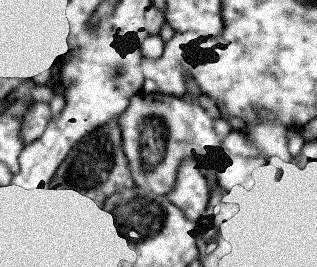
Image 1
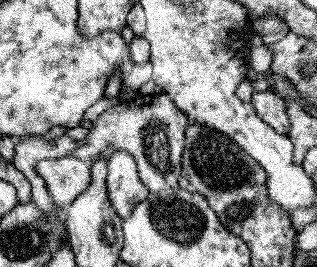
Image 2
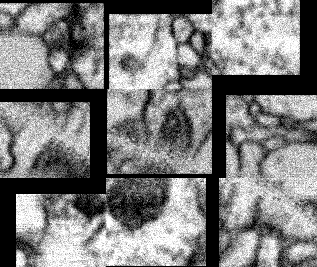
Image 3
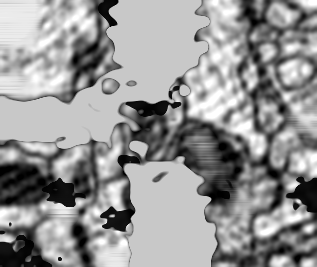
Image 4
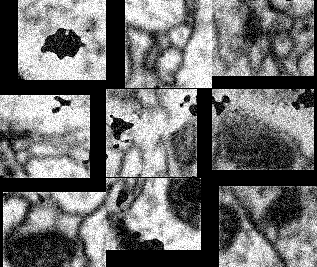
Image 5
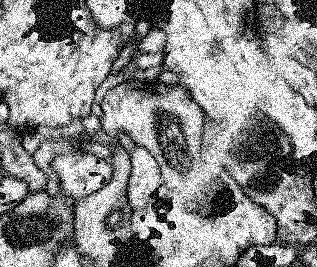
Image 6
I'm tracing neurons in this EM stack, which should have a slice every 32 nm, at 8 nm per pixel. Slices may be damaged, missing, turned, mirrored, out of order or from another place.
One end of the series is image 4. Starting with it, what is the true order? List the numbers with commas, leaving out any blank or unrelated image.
4, 5, 3, 6, 2, 1

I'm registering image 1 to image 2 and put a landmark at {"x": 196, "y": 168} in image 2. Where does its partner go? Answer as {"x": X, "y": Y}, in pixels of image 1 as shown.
{"x": 111, "y": 167}

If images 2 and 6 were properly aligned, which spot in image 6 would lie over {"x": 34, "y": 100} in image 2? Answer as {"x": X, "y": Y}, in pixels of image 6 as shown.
{"x": 59, "y": 87}

